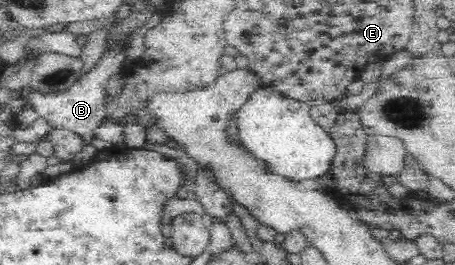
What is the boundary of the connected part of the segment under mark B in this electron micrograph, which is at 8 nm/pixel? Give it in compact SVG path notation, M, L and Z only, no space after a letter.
M130 37L124 38L124 40L119 40L113 45L106 46L98 62L89 71L83 72L80 78L63 92L48 93L32 89L23 96L26 105L38 113L40 118L46 118L53 129L68 129L82 137L86 146L84 146L84 150L77 152L71 160L71 163L77 167L89 164L91 158L99 152L98 148L90 144L90 142L94 137L94 129L100 126L100 123L106 118L106 82L112 76L119 74L120 69L123 68L124 62L128 58L128 53L126 52L130 48L130 40Z

